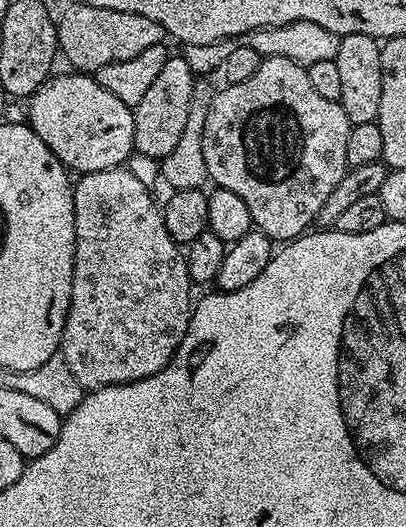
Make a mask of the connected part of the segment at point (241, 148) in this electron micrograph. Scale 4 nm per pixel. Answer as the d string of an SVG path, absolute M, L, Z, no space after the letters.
M268 57L244 82L226 84L213 93L204 123L203 154L209 179L244 198L251 225L272 242L298 239L317 221L328 194L340 186L348 165L348 134L352 125L337 100L323 98L312 86L305 67L284 57Z

